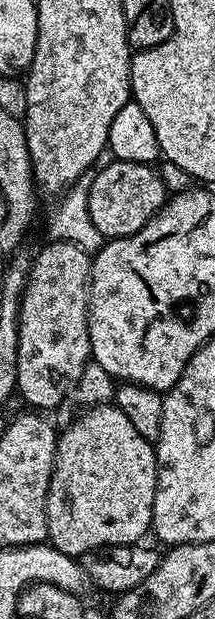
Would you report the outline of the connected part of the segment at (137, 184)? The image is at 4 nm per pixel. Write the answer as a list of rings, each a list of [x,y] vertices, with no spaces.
[[[114,159],[94,180],[88,181],[89,197],[87,210],[91,214],[91,222],[95,222],[95,230],[103,238],[117,240],[121,236],[130,236],[160,212],[167,199],[165,184],[161,176],[148,164],[136,164],[130,160]]]

